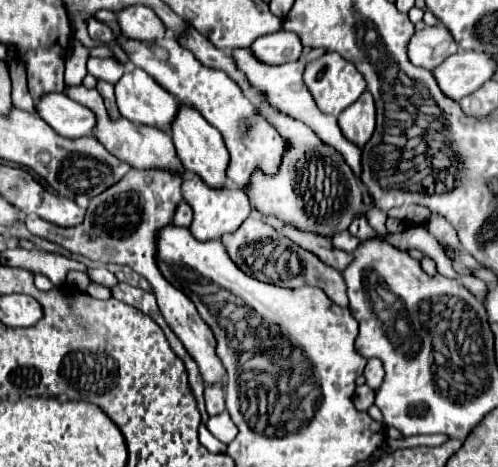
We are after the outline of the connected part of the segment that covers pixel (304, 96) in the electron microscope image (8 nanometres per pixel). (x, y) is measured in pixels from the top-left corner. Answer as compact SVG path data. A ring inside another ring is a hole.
M251 49L231 51L231 57L233 57L237 69L241 69L245 77L249 77L249 83L253 85L253 89L257 89L265 97L269 97L271 107L277 107L277 111L281 111L283 115L289 115L297 121L303 121L307 127L311 127L317 133L317 137L323 143L329 143L329 147L335 147L335 151L339 151L343 155L345 163L349 163L353 173L357 173L357 177L361 177L361 149L355 143L349 143L349 139L345 139L345 135L339 129L337 117L317 111L317 105L313 103L313 97L309 95L309 89L305 87L305 83L301 79L303 69L305 69L303 63L295 61L295 63L283 63L283 65L267 65L267 63L257 61Z

